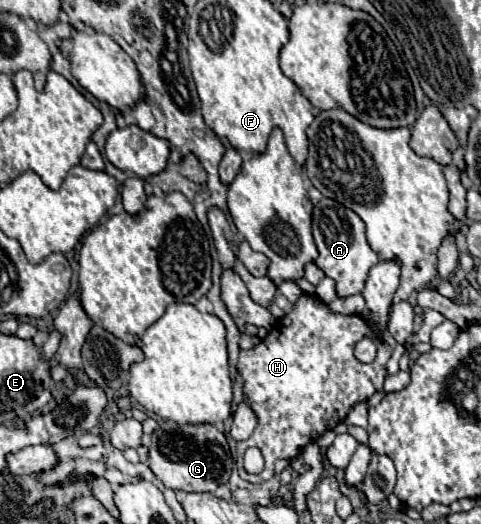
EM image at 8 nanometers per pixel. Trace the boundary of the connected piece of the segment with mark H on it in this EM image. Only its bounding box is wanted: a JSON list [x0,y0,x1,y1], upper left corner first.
[237,294,393,484]

